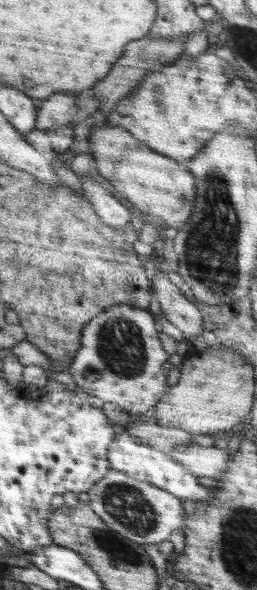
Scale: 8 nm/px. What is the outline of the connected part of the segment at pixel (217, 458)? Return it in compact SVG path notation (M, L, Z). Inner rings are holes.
M197 444L175 447L169 456L197 477L212 479L222 477L228 471L228 461L232 459L228 450Z

